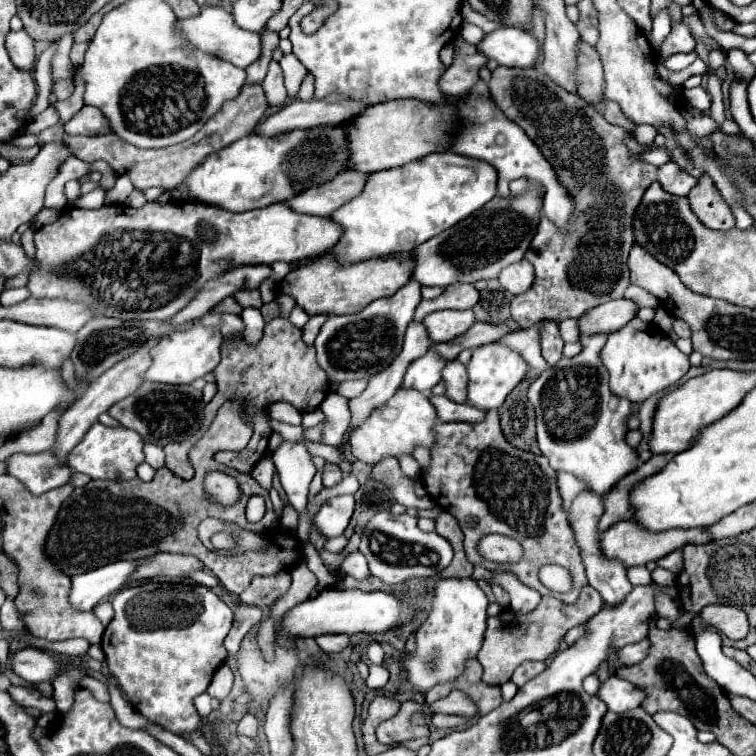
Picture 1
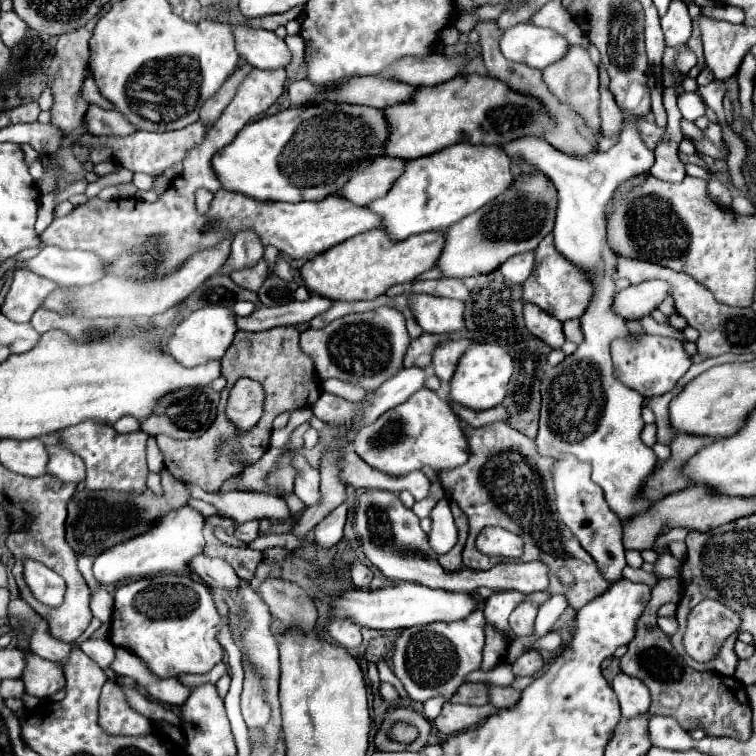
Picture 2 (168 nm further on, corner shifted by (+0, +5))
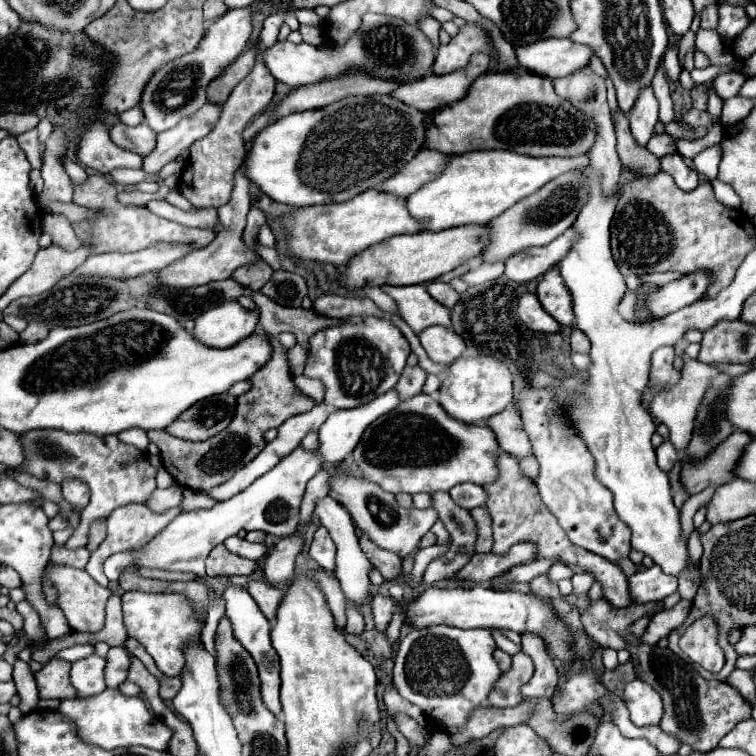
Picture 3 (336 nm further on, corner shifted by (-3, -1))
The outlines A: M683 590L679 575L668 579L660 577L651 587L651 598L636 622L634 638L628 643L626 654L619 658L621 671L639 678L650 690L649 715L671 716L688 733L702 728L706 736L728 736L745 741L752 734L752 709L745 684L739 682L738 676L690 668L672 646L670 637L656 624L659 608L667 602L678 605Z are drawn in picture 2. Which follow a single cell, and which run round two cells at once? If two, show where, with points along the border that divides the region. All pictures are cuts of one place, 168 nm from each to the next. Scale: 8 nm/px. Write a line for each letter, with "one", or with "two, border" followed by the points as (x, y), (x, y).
A: one

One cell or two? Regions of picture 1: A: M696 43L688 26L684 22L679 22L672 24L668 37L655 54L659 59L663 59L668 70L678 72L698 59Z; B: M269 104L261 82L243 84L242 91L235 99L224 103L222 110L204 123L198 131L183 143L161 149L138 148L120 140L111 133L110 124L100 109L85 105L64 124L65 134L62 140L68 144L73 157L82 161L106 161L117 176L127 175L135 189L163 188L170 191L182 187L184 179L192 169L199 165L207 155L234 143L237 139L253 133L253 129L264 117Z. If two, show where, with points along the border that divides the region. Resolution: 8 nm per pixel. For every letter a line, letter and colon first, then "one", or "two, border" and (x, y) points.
A: two, border (695, 50), (691, 52), (674, 52), (663, 60)
B: two, border (110, 132), (95, 135), (65, 134)

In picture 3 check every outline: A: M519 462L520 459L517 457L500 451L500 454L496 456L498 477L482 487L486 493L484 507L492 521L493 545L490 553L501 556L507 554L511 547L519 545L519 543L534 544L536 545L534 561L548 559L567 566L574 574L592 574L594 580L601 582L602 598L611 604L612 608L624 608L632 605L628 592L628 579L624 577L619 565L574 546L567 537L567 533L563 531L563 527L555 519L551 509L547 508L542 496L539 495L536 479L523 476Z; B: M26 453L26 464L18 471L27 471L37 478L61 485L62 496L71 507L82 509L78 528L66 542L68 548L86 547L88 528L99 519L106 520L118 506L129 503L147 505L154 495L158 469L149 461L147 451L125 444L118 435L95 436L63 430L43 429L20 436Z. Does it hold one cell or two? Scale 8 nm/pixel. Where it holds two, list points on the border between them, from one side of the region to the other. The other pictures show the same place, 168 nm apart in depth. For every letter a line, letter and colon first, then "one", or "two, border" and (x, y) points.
A: one
B: two, border (61, 484), (65, 479), (72, 477), (80, 479), (87, 486), (89, 498), (84, 509)

